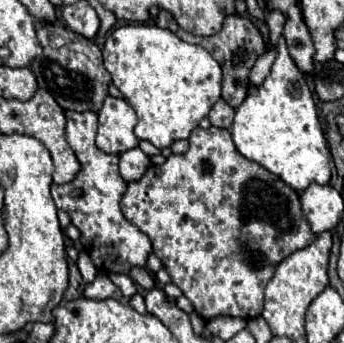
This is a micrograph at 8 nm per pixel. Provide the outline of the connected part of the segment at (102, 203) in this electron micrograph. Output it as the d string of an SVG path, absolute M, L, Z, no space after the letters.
M65 112L67 116L67 142L81 162L81 172L73 182L53 184L51 194L59 210L71 216L71 222L81 230L81 242L95 262L99 274L119 272L127 274L133 266L145 266L151 254L149 238L139 232L121 212L121 198L127 182L119 176L119 156L105 154L95 146L97 114L95 112Z

